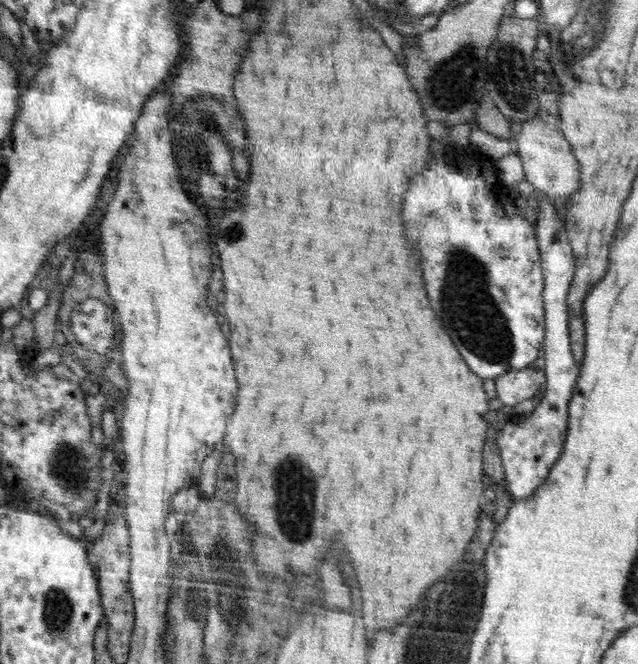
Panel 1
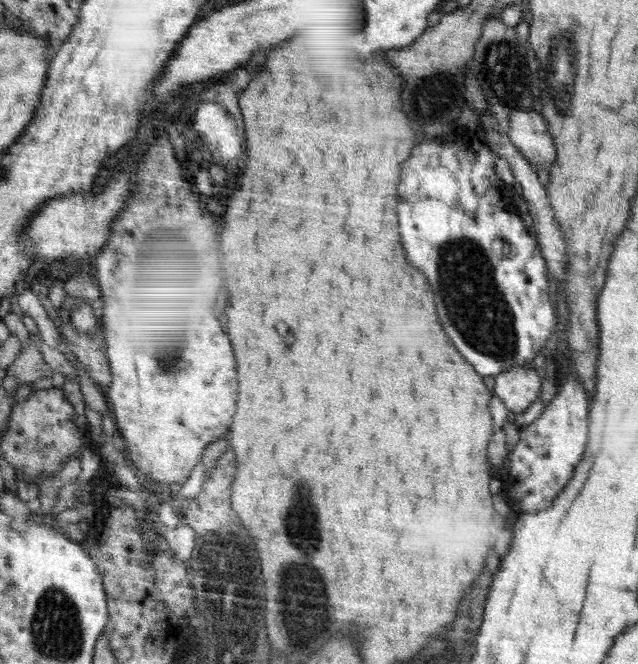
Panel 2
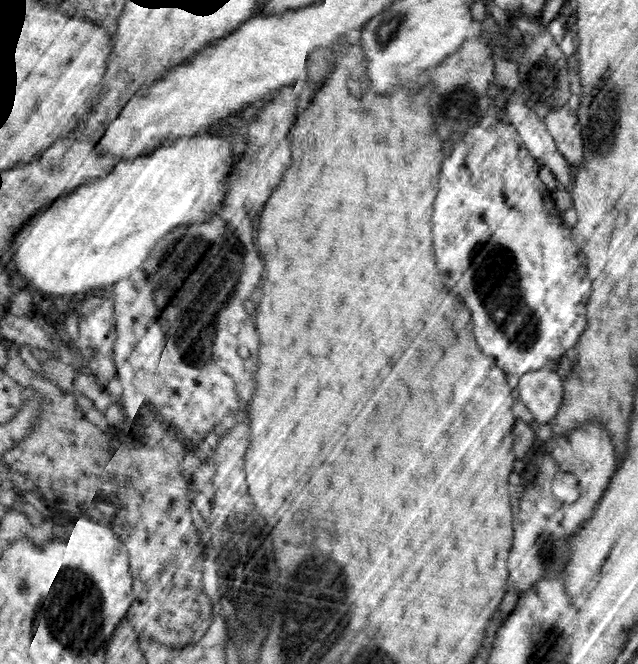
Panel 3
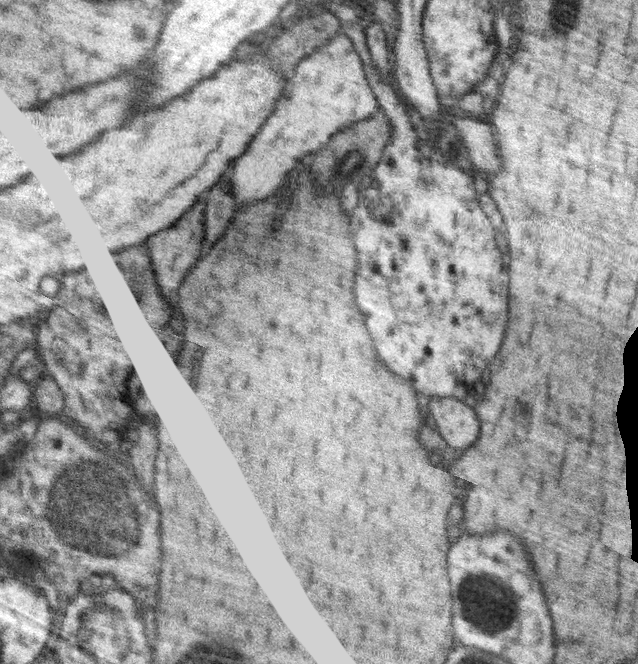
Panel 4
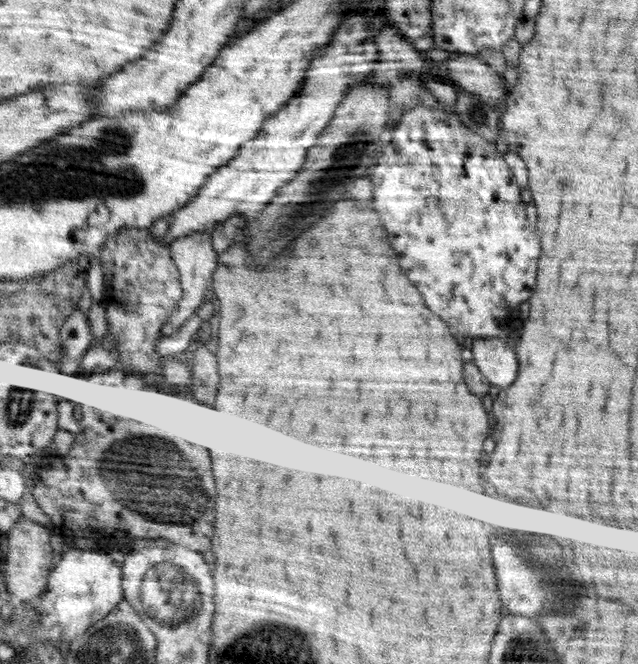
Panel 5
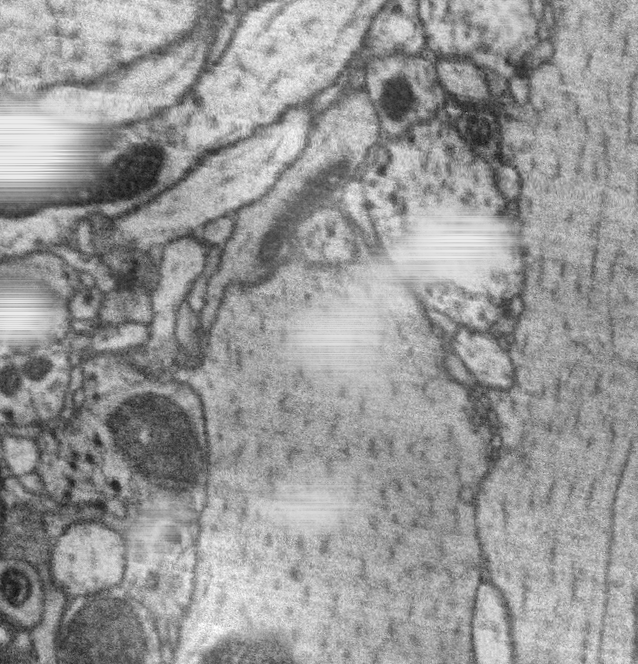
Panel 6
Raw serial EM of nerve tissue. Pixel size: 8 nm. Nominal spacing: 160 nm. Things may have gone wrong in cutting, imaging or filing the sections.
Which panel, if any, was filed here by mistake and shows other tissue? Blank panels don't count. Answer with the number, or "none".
none

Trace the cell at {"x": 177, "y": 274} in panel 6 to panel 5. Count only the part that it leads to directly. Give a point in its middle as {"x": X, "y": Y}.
{"x": 196, "y": 258}

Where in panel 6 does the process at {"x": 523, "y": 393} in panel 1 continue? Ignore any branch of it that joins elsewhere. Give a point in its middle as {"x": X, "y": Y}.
{"x": 481, "y": 353}

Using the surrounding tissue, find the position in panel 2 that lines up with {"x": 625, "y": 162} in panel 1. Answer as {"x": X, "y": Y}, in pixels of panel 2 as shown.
{"x": 619, "y": 158}

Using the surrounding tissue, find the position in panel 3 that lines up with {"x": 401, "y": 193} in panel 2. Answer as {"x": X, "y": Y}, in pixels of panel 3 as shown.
{"x": 442, "y": 192}

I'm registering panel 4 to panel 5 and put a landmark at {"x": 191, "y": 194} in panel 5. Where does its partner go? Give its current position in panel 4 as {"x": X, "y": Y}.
{"x": 167, "y": 215}

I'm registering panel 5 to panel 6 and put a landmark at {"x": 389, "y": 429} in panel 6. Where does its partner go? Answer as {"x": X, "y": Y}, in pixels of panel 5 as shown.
{"x": 399, "y": 429}

